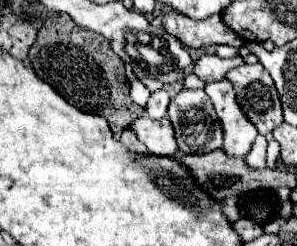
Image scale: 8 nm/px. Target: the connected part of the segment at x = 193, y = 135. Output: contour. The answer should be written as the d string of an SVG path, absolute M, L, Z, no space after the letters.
M181 90L169 104L167 116L175 128L177 146L183 154L207 154L223 146L223 128L215 116L213 104L205 90Z

